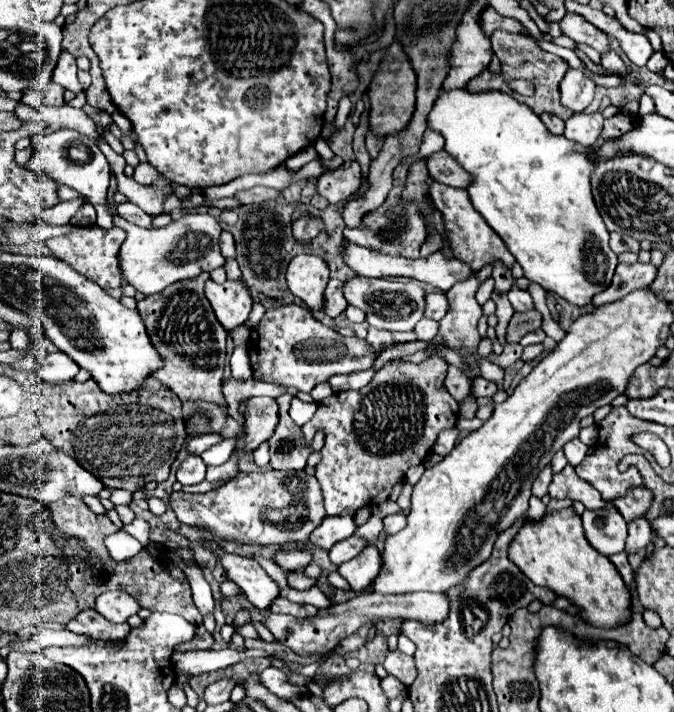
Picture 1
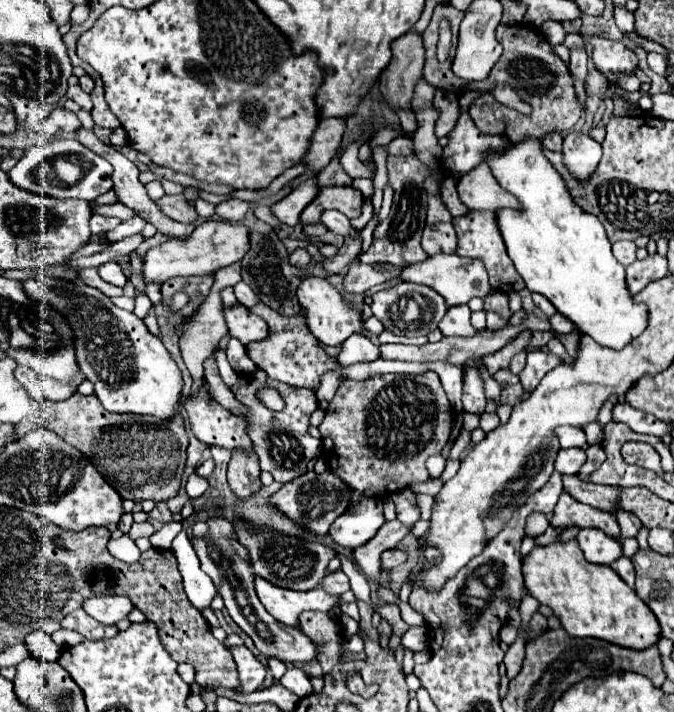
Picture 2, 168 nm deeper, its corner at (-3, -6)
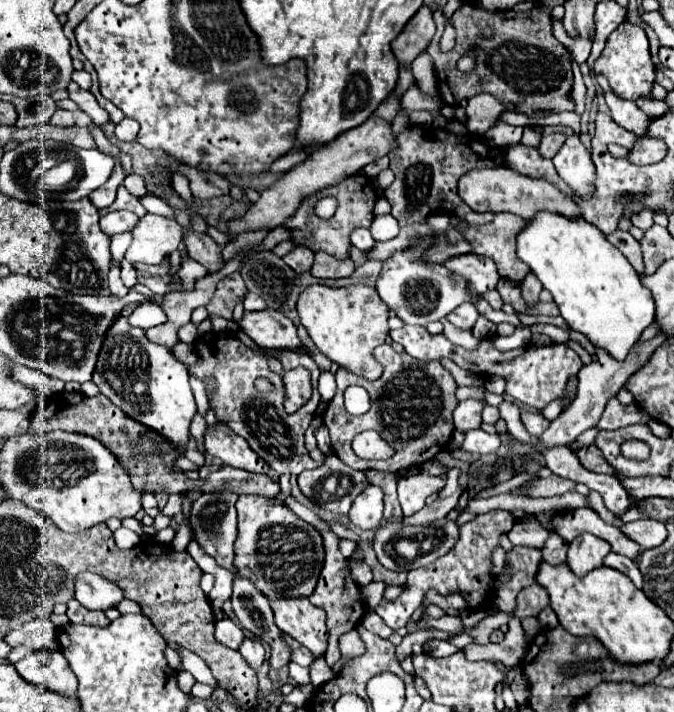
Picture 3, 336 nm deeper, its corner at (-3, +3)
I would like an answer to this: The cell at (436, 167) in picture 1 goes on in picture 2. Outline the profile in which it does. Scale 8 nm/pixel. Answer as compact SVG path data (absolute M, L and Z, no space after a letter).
M481 163L479 167L463 175L459 179L457 191L461 203L465 203L469 211L499 211L503 207L521 209L515 195L499 187L499 181L491 175L491 167L487 167L487 163Z

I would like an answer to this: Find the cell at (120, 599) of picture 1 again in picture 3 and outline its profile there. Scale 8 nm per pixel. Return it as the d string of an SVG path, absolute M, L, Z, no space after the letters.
M83 572L79 574L79 578L75 578L75 598L85 608L109 610L115 608L125 596L115 582L109 582L99 574Z

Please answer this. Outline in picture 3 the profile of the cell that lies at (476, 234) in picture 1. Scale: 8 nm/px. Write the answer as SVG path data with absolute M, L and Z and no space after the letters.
M497 212L493 222L483 226L459 228L459 232L471 244L471 250L481 256L489 256L499 270L501 278L509 278L513 282L521 282L527 276L527 266L519 262L515 254L515 234L521 230L525 222L509 212Z

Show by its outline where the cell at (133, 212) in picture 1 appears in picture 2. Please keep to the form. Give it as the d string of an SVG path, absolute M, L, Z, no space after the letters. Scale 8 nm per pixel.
M133 217L133 219L127 219L123 221L121 225L117 225L115 229L103 233L99 237L99 241L107 241L107 243L115 243L115 241L121 241L125 237L131 237L131 235L137 235L141 233L141 229L145 227L145 221L141 217Z

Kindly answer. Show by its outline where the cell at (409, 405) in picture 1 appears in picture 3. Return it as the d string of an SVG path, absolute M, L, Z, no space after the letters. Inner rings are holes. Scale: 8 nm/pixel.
M389 344L377 346L373 350L373 356L383 366L383 374L377 380L367 380L363 376L351 374L347 368L337 370L337 394L323 414L323 424L331 432L331 448L341 462L357 470L375 468L383 472L399 472L415 464L421 466L429 458L435 458L439 450L443 450L443 446L449 442L455 430L451 418L457 406L455 400L457 384L453 376L441 366L439 360L421 362L411 358L409 354L397 354L395 350L391 350ZM351 384L363 386L371 396L371 408L361 416L351 416L343 406L343 390ZM365 430L379 432L389 442L389 446L395 448L395 454L389 460L379 462L361 460L351 450L351 440Z

